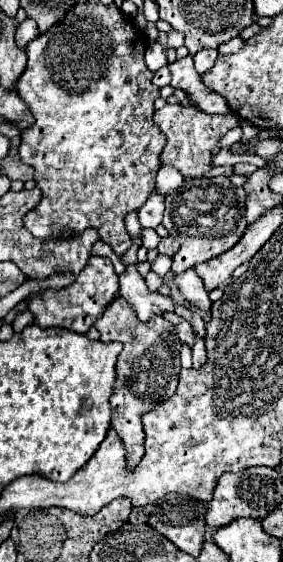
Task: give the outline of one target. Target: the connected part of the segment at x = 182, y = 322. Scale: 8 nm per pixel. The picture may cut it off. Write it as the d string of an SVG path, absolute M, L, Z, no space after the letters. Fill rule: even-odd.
M170 311L168 313L162 313L162 317L168 319L170 323L174 323L176 333L178 333L178 339L182 343L188 343L188 345L194 343L194 329L192 329L190 323L186 323L186 319L182 319L182 317L178 317L176 313L170 313Z

